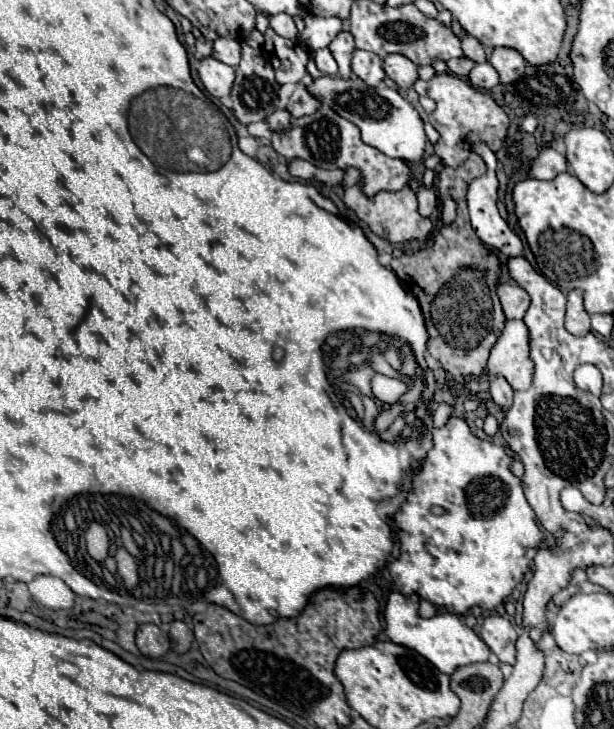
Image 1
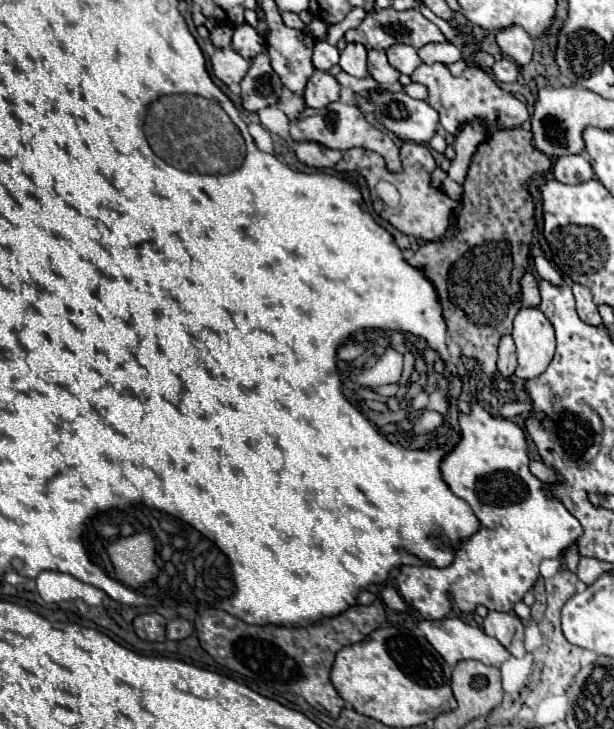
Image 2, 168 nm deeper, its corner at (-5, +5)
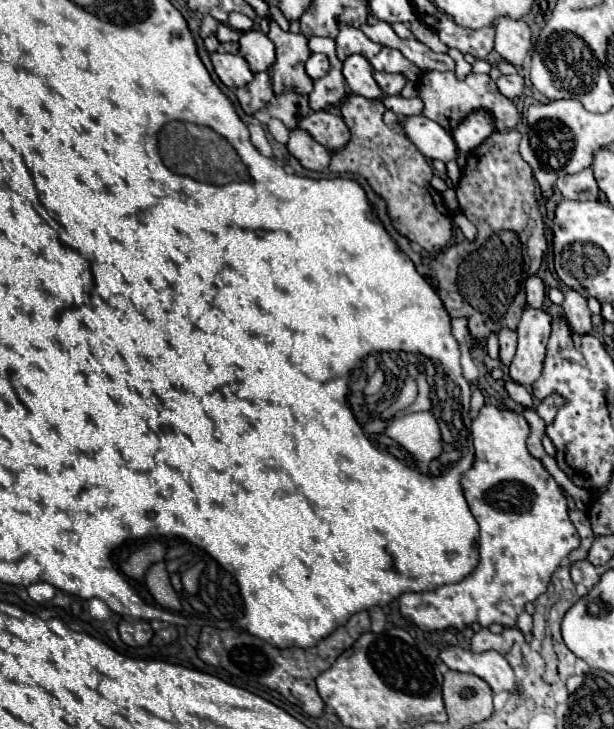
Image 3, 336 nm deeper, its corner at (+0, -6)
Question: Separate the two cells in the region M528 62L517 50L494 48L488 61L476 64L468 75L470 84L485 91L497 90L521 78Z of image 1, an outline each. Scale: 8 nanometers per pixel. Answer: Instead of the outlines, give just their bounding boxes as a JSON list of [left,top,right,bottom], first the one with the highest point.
[[488,47,528,86],[468,61,501,91]]

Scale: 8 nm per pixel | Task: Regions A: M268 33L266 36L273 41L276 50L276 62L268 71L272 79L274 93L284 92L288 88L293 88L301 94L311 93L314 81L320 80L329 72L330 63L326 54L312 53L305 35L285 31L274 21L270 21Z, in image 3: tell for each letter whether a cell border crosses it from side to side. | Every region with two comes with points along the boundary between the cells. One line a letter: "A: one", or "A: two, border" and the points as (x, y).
A: two, border (311, 52), (304, 68), (313, 81)

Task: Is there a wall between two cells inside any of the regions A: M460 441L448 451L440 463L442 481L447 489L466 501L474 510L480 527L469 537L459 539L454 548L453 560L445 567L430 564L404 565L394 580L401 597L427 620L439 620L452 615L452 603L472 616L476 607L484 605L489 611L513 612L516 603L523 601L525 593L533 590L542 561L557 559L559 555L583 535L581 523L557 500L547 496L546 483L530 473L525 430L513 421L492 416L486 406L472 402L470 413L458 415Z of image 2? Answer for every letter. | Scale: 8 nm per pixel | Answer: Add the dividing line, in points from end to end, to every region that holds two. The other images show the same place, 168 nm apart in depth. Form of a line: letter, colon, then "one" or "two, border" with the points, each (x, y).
A: one

